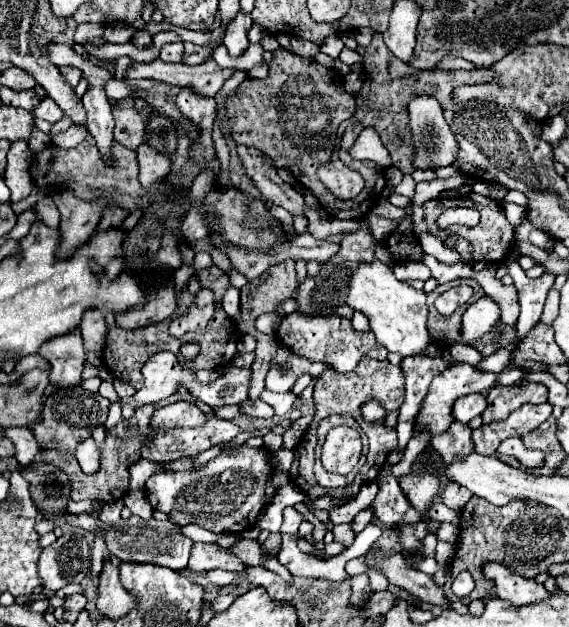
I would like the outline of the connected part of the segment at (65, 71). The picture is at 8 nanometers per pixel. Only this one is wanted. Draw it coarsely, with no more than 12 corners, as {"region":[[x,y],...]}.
{"region":[[60,66],[64,80],[76,88],[82,70],[74,66]]}

